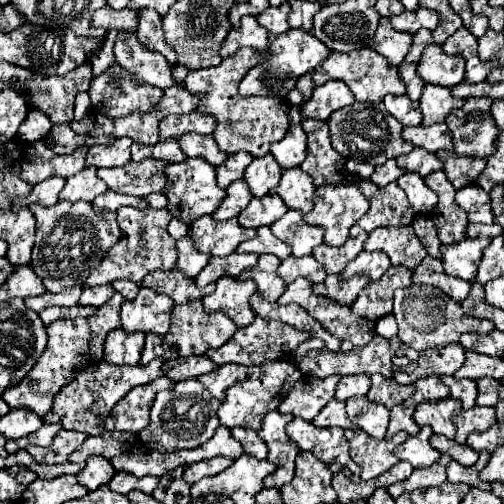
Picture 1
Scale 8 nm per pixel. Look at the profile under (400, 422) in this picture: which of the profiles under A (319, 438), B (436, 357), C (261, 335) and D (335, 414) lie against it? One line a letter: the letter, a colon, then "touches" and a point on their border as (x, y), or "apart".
A: apart
B: apart
C: apart
D: apart

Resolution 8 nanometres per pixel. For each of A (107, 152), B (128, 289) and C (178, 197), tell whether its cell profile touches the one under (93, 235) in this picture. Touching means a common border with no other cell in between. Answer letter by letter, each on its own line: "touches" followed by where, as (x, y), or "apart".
A: apart
B: apart
C: apart

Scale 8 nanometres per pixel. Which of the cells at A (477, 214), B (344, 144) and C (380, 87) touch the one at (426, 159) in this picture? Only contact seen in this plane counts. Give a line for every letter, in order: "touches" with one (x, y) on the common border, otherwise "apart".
A: apart
B: touches (404, 153)
C: apart

